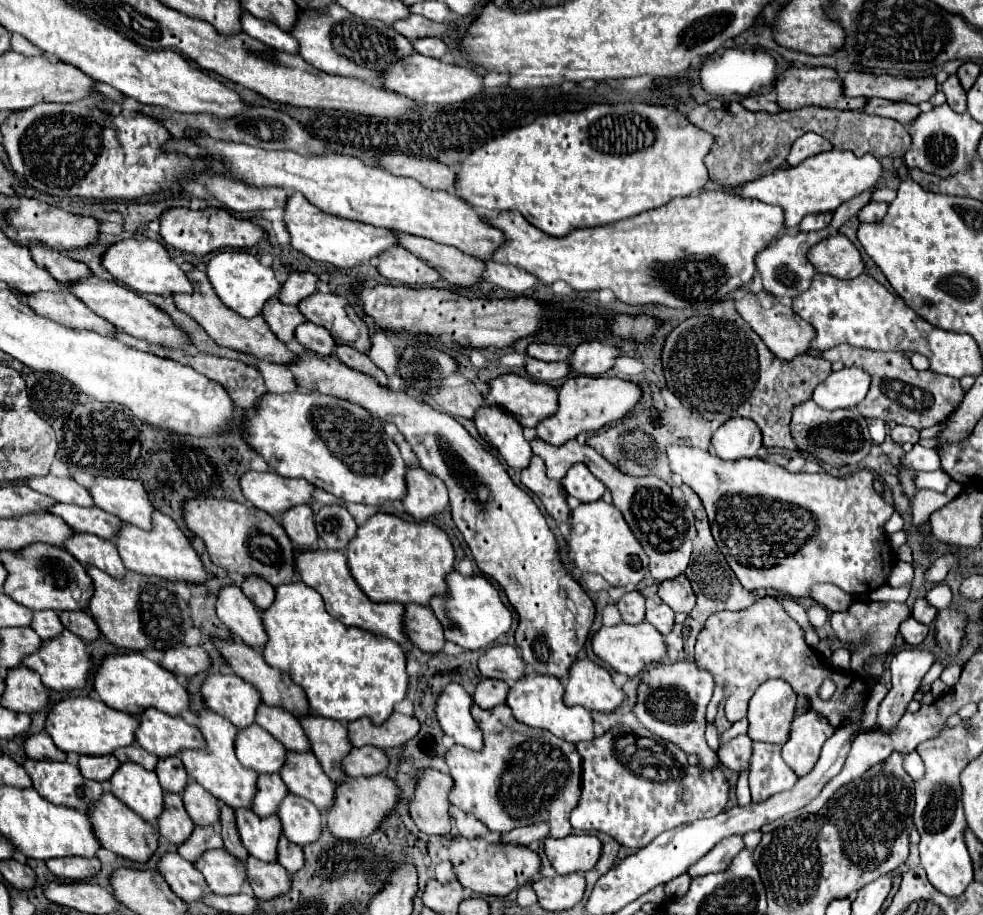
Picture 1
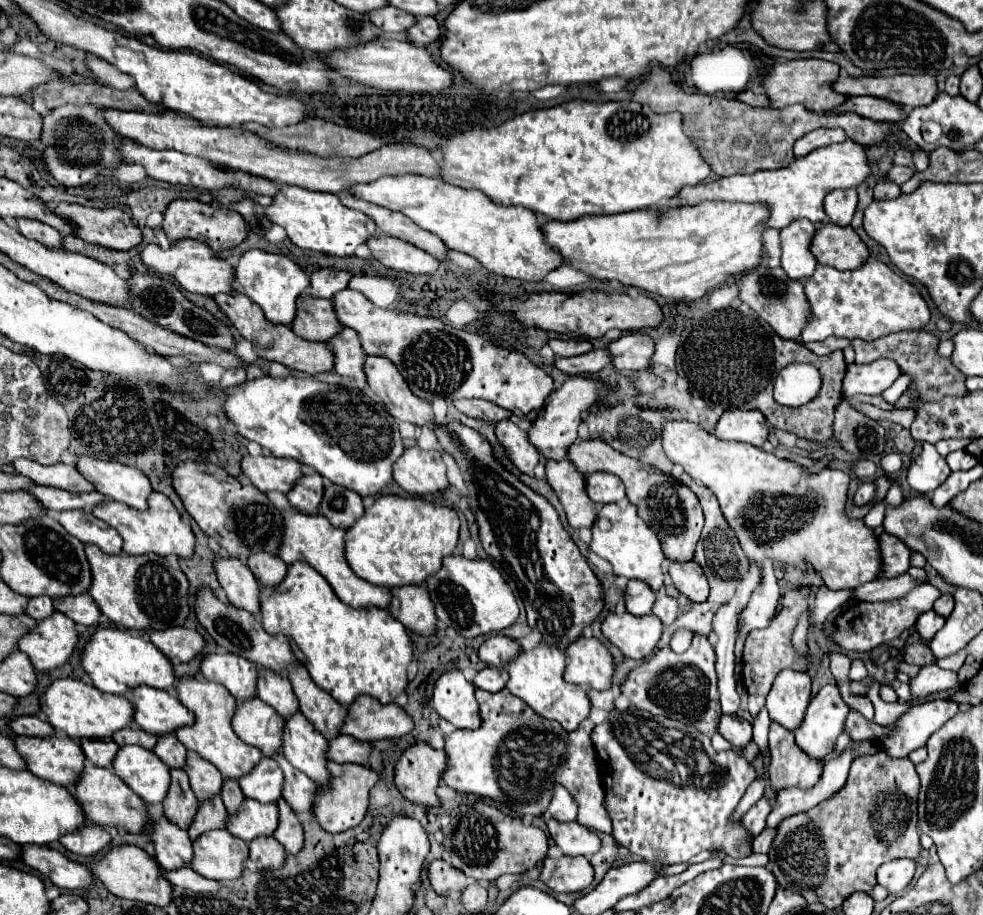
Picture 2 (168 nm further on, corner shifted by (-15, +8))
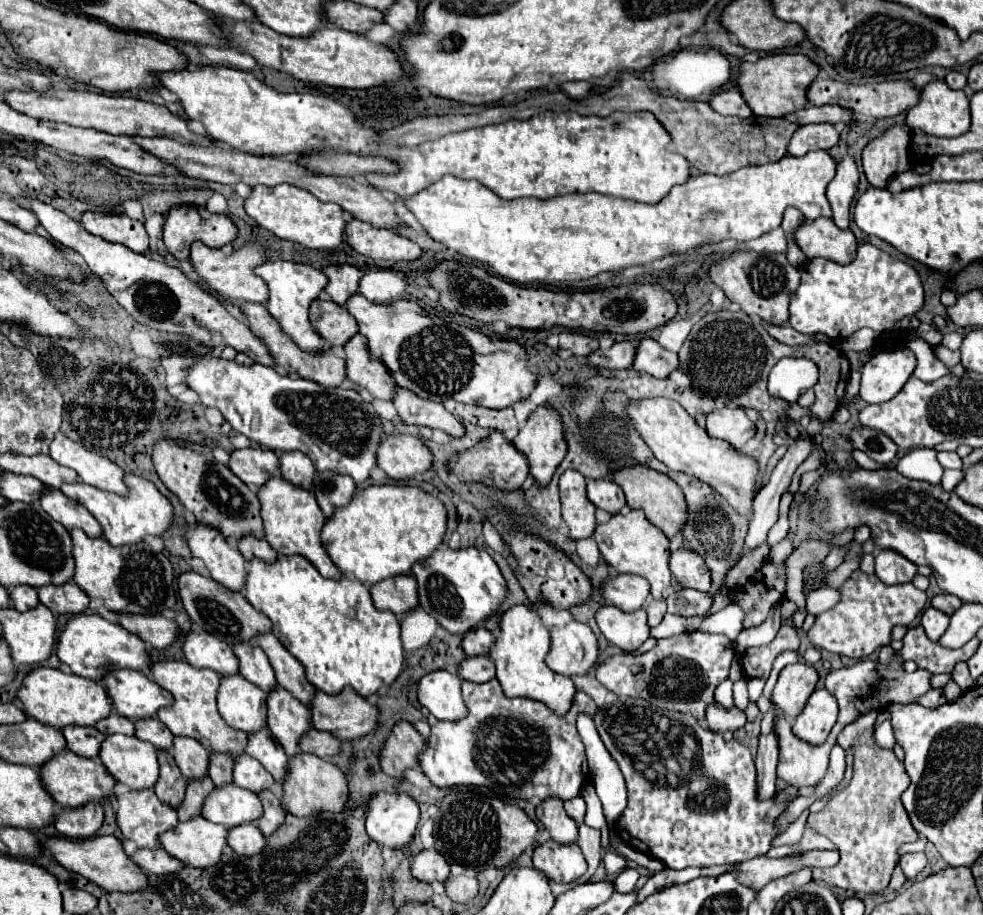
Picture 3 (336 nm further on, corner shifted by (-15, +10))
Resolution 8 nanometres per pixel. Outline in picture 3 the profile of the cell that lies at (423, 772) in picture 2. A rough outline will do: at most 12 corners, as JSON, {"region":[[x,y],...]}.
{"region":[[399,721],[379,753],[387,775],[417,767],[425,739]]}

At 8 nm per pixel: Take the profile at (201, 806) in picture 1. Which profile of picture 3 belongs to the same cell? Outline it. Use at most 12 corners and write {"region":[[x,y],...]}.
{"region":[[173,737],[183,777],[207,775],[209,753],[191,737]]}

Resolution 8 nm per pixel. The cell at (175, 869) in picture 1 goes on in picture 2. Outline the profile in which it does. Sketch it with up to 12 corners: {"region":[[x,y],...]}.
{"region":[[167,817],[153,825],[157,863],[167,871],[191,865],[187,831]]}

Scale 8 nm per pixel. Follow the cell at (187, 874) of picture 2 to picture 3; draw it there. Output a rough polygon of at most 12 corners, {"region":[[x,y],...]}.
{"region":[[137,849],[131,859],[153,875],[183,867],[163,849]]}

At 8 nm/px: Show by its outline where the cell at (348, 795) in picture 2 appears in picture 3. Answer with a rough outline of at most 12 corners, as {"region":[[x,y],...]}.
{"region":[[309,753],[289,757],[283,807],[297,817],[341,811],[339,767]]}

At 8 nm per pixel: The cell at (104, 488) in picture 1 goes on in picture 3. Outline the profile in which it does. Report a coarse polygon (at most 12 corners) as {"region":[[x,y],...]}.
{"region":[[55,433],[49,457],[87,485],[127,493],[123,469]]}

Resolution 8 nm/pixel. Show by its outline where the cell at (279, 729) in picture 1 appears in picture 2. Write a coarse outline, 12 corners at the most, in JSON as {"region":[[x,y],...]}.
{"region":[[259,669],[257,697],[285,719],[299,713],[289,679]]}

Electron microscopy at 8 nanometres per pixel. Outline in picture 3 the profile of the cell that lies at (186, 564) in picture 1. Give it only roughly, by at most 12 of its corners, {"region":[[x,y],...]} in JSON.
{"region":[[125,475],[129,495],[87,483],[59,489],[89,509],[111,545],[163,535],[171,503]]}

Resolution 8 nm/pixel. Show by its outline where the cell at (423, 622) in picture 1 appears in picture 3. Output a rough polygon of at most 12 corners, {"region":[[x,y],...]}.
{"region":[[411,573],[371,585],[377,609],[403,615],[417,607]]}

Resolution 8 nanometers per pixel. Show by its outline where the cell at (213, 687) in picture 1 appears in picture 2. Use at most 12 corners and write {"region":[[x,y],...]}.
{"region":[[233,653],[201,661],[237,701],[257,697],[257,667]]}

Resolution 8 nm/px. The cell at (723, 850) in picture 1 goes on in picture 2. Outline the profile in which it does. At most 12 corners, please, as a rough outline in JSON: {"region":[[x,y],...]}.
{"region":[[763,797],[741,819],[753,837],[765,829],[771,805]]}

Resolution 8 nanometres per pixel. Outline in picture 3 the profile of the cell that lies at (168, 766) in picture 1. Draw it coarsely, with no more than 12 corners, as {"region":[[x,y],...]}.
{"region":[[157,717],[135,721],[135,737],[167,749],[173,733]]}

